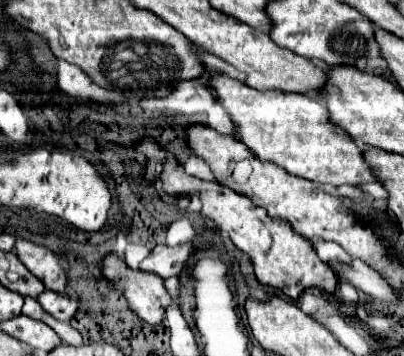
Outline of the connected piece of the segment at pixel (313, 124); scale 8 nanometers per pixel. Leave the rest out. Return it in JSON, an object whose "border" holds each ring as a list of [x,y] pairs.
{"border":[[[213,73],[209,77],[209,87],[215,89],[217,103],[233,119],[237,139],[243,141],[261,161],[271,161],[293,175],[299,175],[303,179],[317,181],[317,183],[329,183],[335,187],[343,185],[343,183],[359,185],[361,181],[375,181],[369,165],[363,161],[361,149],[347,137],[347,133],[343,129],[339,129],[337,125],[333,125],[329,121],[329,113],[327,113],[325,105],[315,95],[311,97],[311,93],[281,93],[277,89],[257,91],[257,89],[241,83],[239,79],[229,77],[227,73]]]}

